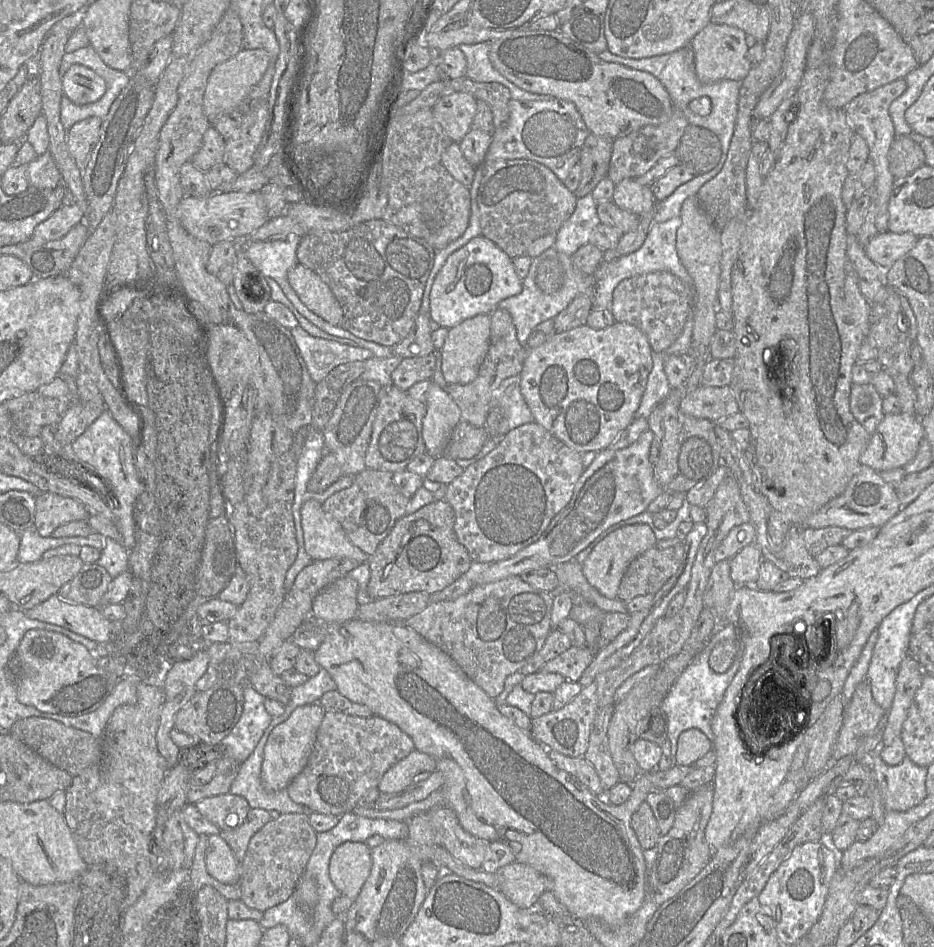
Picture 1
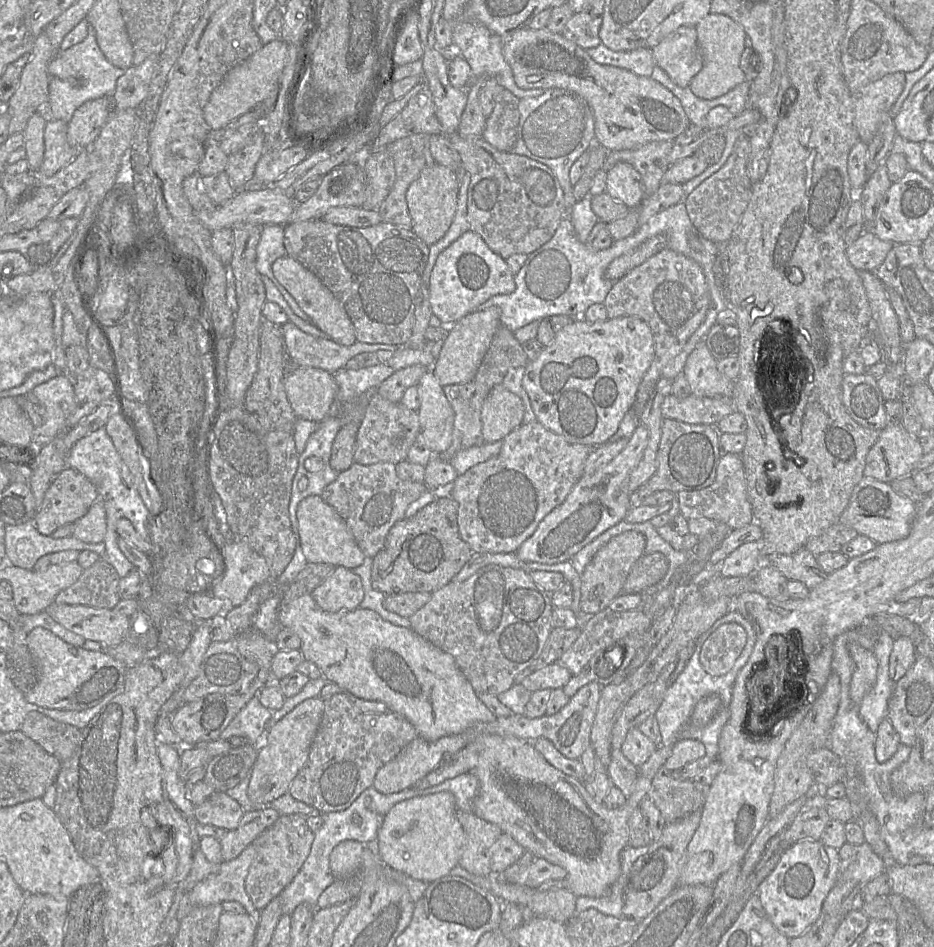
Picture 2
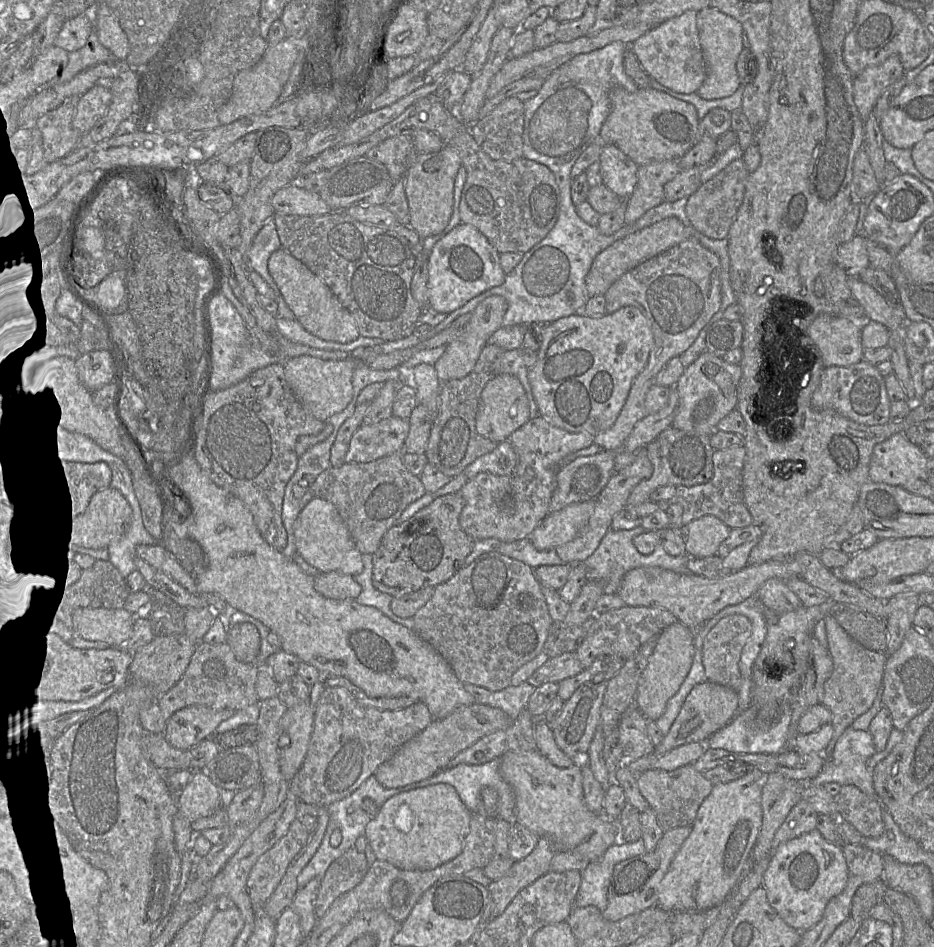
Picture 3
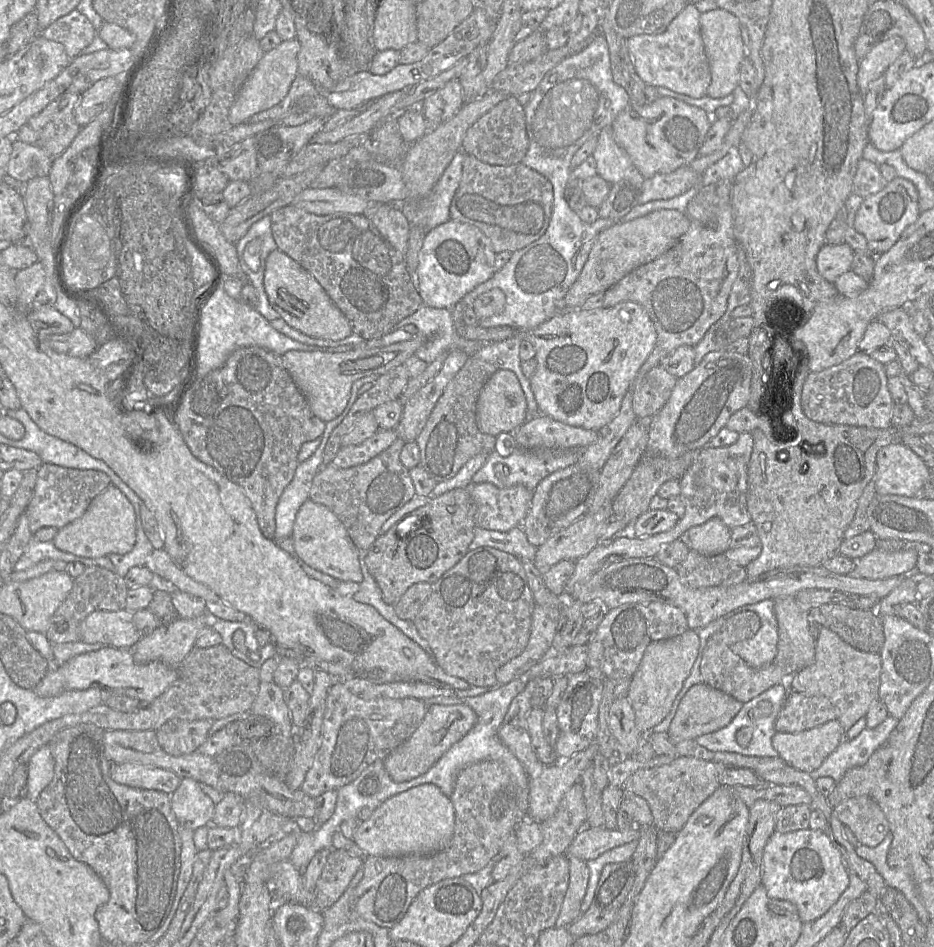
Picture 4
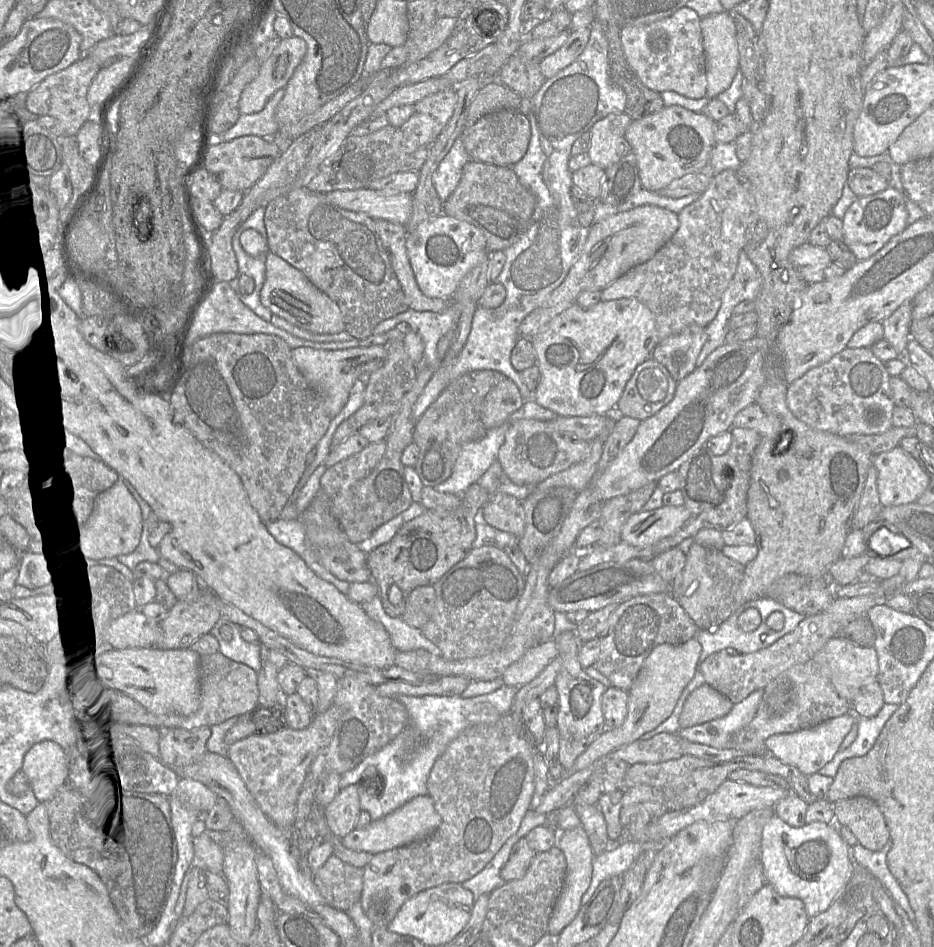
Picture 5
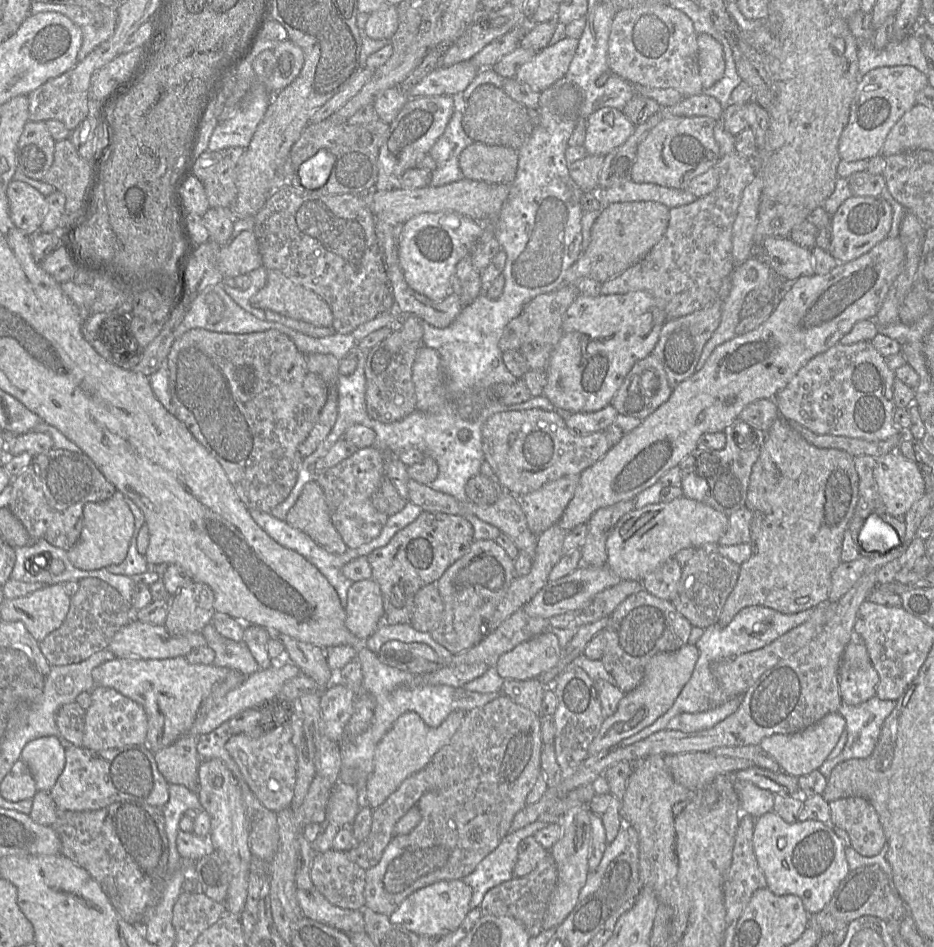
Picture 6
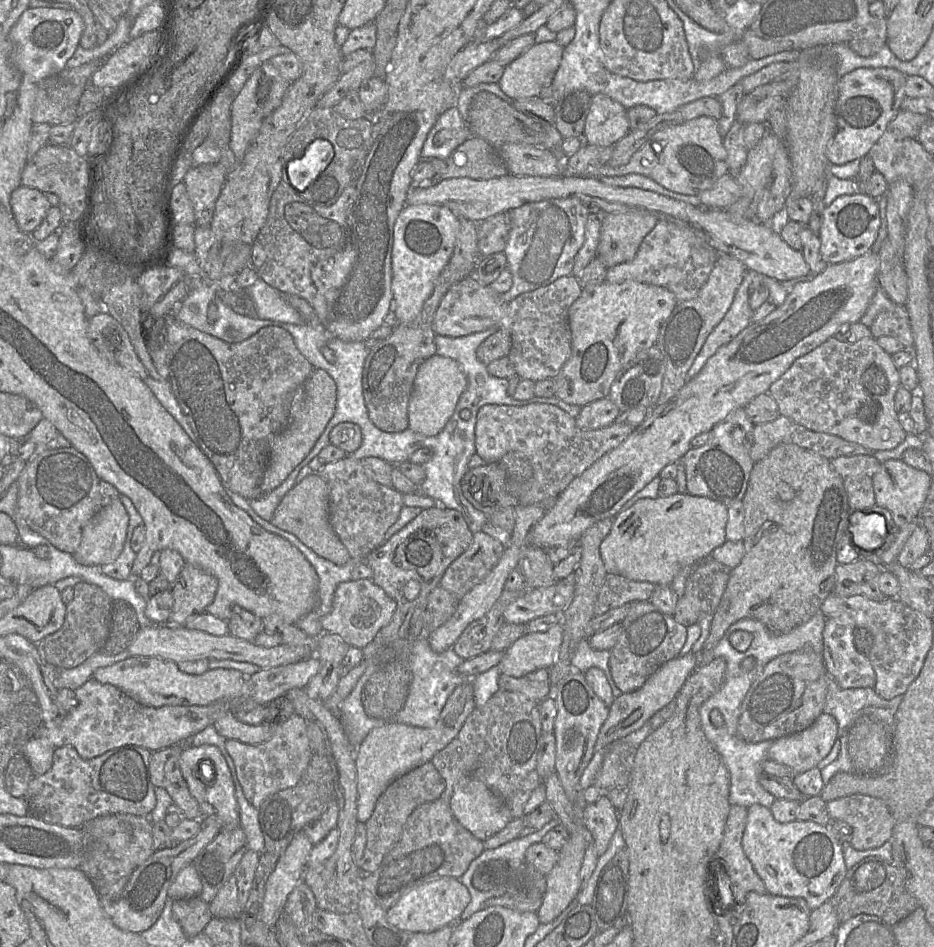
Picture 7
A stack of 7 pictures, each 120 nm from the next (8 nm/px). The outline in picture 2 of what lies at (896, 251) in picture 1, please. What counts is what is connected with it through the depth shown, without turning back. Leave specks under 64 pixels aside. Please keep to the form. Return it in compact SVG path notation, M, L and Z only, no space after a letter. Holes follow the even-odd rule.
M865 229L856 241L847 246L846 255L857 271L874 272L895 245L879 239L871 229Z

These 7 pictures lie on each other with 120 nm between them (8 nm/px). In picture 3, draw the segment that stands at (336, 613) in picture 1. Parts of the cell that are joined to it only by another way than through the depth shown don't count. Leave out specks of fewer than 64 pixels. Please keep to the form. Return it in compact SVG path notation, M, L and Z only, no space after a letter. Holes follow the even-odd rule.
M340 572L319 573L314 579L314 588L333 600L355 600L362 589L353 576Z

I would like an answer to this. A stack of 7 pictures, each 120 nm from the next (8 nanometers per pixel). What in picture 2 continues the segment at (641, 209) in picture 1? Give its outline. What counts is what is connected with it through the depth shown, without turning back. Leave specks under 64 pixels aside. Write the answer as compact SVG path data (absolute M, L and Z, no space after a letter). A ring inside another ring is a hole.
M619 162L607 171L608 194L629 209L639 208L645 199L640 173L629 163Z

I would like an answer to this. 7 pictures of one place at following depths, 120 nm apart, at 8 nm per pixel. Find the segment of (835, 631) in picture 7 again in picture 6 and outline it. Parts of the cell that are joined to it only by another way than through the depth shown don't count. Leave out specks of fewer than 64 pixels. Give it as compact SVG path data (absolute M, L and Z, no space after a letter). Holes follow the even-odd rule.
M873 665L858 668L842 668L839 670L839 692L842 703L859 705L873 696L876 696L876 688L879 683L879 675Z

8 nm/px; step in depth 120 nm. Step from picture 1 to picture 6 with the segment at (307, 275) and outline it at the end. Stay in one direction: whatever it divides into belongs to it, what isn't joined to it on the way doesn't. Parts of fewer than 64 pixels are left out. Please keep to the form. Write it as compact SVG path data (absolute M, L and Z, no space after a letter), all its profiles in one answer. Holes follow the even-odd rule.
M268 270L265 286L251 297L250 303L254 308L272 310L315 326L332 327L333 324L333 314L330 306L312 290L292 281L279 270Z

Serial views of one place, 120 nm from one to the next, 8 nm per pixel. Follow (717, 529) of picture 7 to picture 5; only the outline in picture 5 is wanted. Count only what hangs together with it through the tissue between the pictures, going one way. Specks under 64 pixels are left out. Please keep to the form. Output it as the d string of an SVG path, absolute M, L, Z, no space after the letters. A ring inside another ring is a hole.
M662 506L631 515L622 527L621 540L636 547L646 547L673 534L689 518L684 506Z

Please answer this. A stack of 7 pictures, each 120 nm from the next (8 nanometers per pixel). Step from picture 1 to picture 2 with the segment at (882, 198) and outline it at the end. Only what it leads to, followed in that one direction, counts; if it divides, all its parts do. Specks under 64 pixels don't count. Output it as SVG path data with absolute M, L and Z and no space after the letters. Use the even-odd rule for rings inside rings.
M895 72L851 91L855 127L861 141L868 144L873 139L883 117L902 93L905 81L904 72Z

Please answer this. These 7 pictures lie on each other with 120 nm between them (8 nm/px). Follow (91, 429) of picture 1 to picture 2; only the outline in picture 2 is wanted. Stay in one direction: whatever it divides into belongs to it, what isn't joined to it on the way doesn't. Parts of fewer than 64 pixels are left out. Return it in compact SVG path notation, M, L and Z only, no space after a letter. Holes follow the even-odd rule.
M102 427L77 441L68 454L66 464L68 467L85 475L95 485L98 492L98 500L102 501L104 504L107 517L107 531L104 537L105 552L100 559L111 564L120 578L127 576L135 569L135 567L119 548L119 535L116 530L117 521L120 518L128 519L138 535L142 539L149 540L151 517L137 488L135 487L133 476L129 468L116 450L105 427Z

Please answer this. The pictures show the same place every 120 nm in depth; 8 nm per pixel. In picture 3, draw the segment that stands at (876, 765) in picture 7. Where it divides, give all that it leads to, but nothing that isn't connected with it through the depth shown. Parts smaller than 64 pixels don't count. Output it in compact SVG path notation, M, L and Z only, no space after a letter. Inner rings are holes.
M850 726L836 741L831 758L826 759L821 772L809 782L818 787L823 787L824 784L829 782L837 782L840 786L854 785L866 795L878 799L873 784L875 767L881 760L890 754L893 748L900 742L901 738L902 731L893 728L885 749L881 752L877 752L869 730L855 730Z

